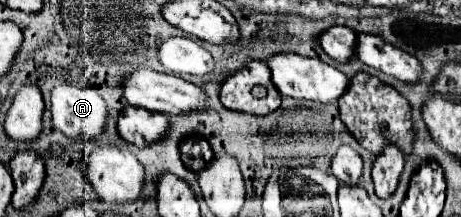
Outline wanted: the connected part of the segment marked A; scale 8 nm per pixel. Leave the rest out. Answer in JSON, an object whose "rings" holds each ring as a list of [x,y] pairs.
{"rings":[[[60,84],[52,90],[52,120],[56,130],[84,142],[102,132],[106,102],[94,88]]]}

